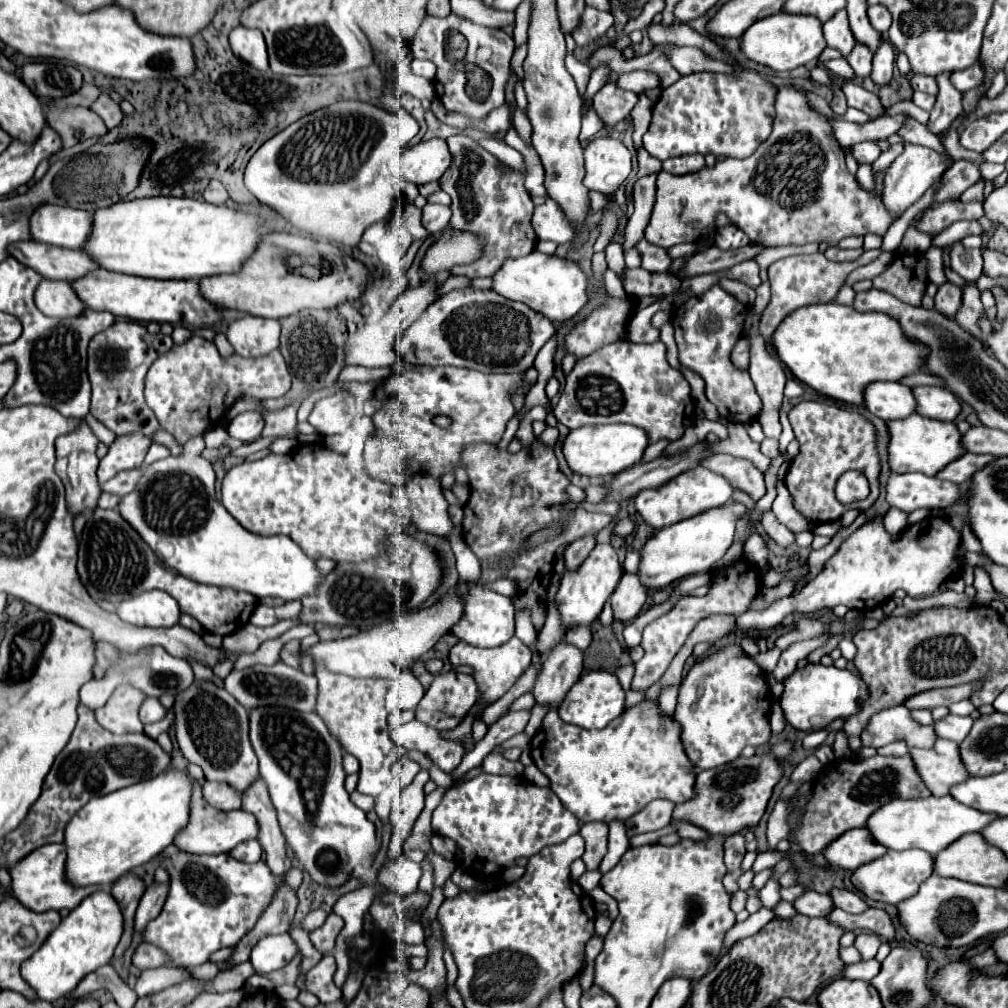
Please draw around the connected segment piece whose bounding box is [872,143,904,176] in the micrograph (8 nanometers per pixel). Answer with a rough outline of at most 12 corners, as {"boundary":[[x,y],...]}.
{"boundary":[[902,143],[892,144],[872,164],[873,176],[885,171],[903,152]]}

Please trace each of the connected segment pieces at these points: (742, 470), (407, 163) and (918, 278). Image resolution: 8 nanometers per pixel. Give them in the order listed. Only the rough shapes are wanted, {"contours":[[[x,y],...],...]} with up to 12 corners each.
{"contours":[[[713,455],[703,467],[727,477],[755,501],[765,495],[763,473],[747,459]],[[437,137],[405,149],[405,179],[439,181],[451,163]],[[909,253],[873,279],[907,305],[921,305],[927,259]]]}

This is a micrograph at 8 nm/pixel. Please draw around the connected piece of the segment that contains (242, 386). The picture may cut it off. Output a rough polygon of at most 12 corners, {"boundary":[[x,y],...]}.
{"boundary":[[193,335],[147,373],[145,401],[177,445],[241,397],[283,397],[279,349],[221,357]]}

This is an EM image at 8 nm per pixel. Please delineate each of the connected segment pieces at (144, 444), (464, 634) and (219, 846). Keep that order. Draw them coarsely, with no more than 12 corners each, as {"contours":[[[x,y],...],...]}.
{"contours":[[[143,433],[115,437],[99,461],[99,483],[141,467],[153,441]],[[471,589],[451,635],[497,647],[515,635],[509,597]],[[193,783],[189,821],[173,845],[187,853],[229,853],[257,839],[247,811],[211,807]]]}

